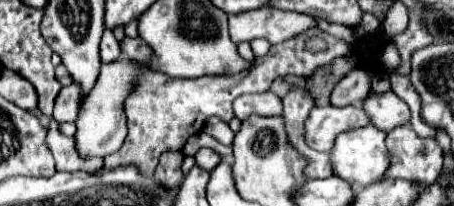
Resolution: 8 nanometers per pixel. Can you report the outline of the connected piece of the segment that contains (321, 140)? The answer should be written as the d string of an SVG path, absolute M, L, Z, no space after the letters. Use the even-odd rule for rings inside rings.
M346 105L346 107L314 107L304 123L306 143L316 151L330 153L334 139L342 131L350 131L356 127L368 125L368 115L360 105Z

